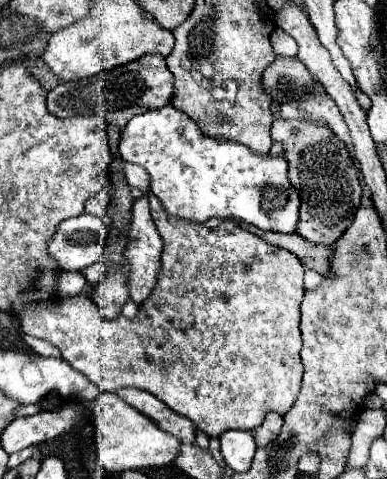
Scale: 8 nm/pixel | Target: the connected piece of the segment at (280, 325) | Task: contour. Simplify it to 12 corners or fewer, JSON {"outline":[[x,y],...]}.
{"outline":[[149,193],[161,273],[133,319],[31,303],[101,391],[209,437],[285,415],[303,263]]}

